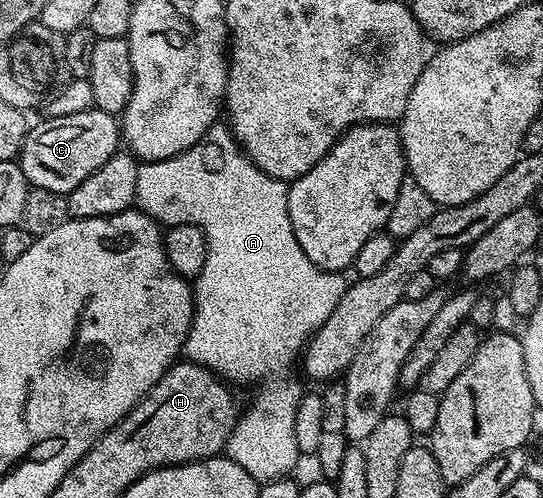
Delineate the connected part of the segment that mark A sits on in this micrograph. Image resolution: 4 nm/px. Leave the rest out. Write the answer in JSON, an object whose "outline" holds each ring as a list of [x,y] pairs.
{"outline":[[[215,125],[204,133],[204,137],[196,145],[184,149],[184,153],[176,153],[176,157],[168,157],[164,161],[152,161],[142,163],[138,168],[138,180],[136,181],[136,197],[134,198],[137,210],[143,211],[148,217],[152,217],[163,228],[175,227],[176,225],[196,225],[204,233],[208,241],[208,257],[204,257],[204,269],[198,274],[198,278],[193,280],[194,288],[194,316],[192,325],[186,334],[186,345],[184,355],[189,362],[198,363],[201,367],[206,367],[213,371],[215,375],[229,381],[231,384],[237,383],[266,383],[258,391],[258,396],[250,403],[250,408],[243,410],[238,417],[238,423],[232,429],[230,440],[226,443],[225,454],[240,469],[244,469],[252,478],[265,481],[268,479],[280,479],[291,474],[290,470],[300,462],[298,446],[296,445],[296,405],[302,400],[304,388],[294,379],[286,379],[286,374],[299,362],[300,356],[310,337],[328,321],[332,309],[344,297],[348,286],[348,279],[345,274],[336,271],[325,271],[320,269],[312,261],[308,261],[308,253],[300,249],[300,241],[296,241],[296,233],[292,233],[292,221],[288,217],[288,187],[283,180],[276,177],[268,177],[257,165],[249,159],[241,147],[238,146],[234,135],[230,132],[229,126]]]}

